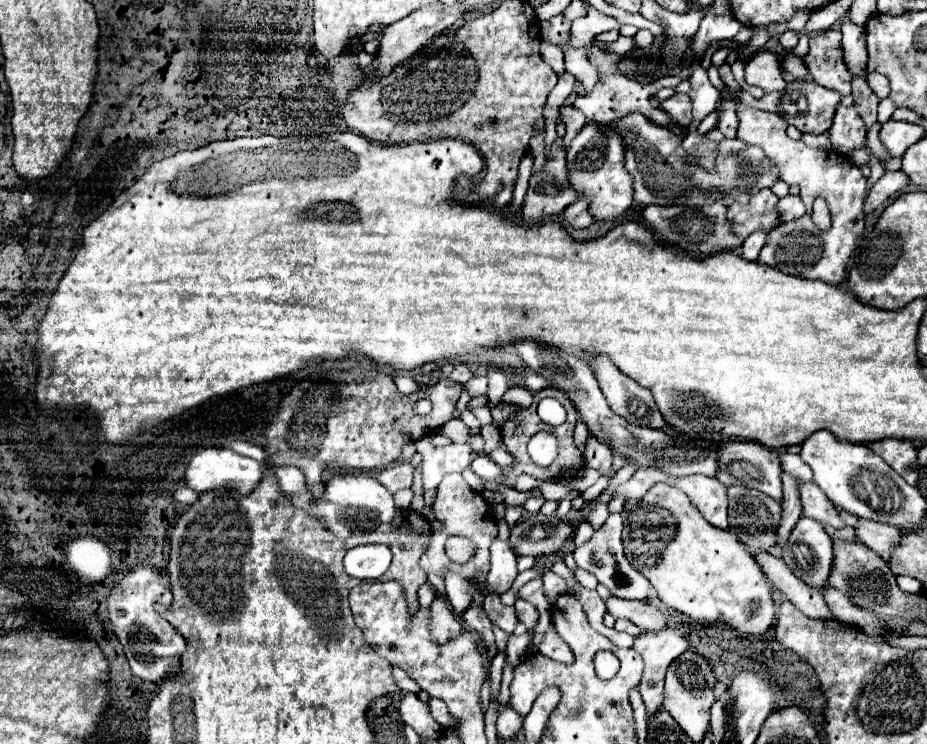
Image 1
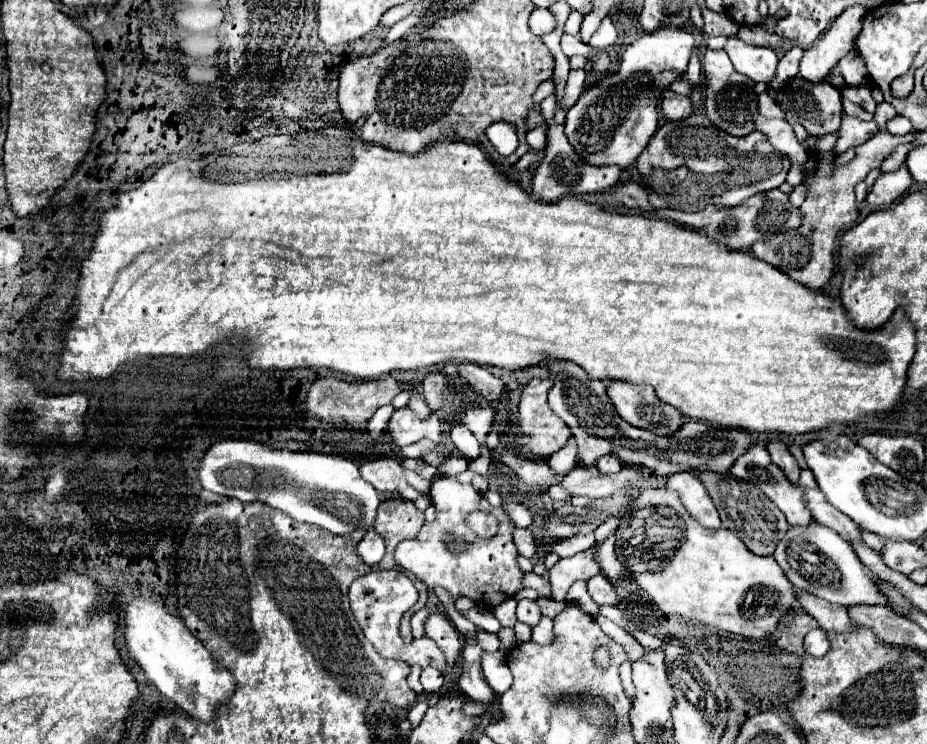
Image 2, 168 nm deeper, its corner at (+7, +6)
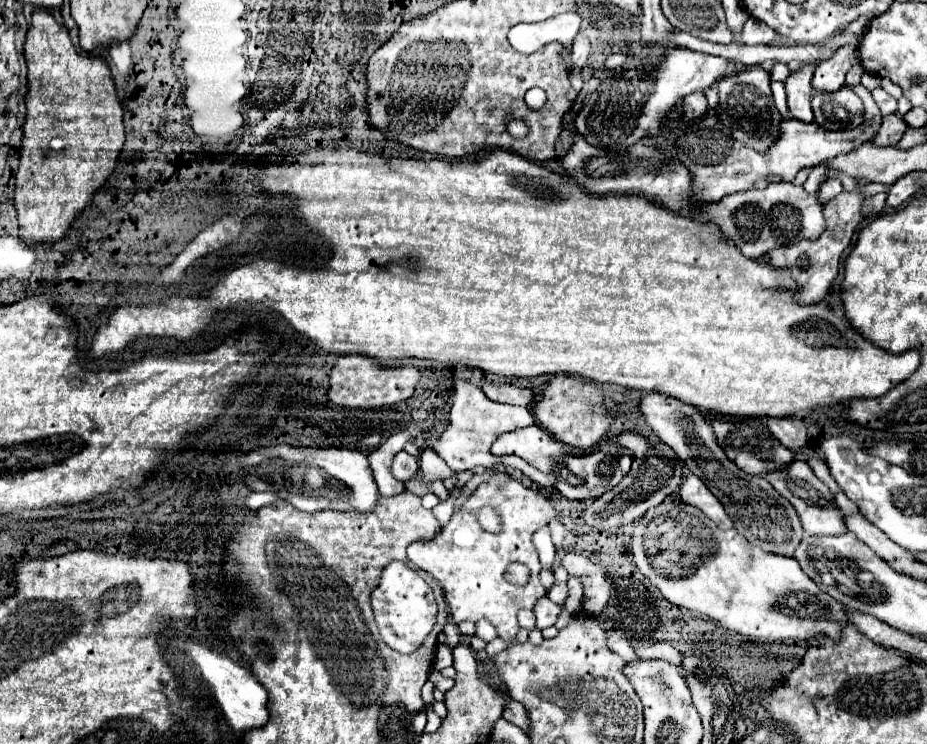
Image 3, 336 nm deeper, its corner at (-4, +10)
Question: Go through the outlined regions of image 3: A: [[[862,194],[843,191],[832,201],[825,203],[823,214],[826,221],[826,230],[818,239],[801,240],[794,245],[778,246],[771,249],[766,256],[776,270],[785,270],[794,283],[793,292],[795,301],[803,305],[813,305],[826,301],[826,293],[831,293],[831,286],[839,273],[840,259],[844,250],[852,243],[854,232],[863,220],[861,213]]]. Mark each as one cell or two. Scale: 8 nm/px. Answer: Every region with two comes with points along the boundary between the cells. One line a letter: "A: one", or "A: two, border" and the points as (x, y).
A: one

